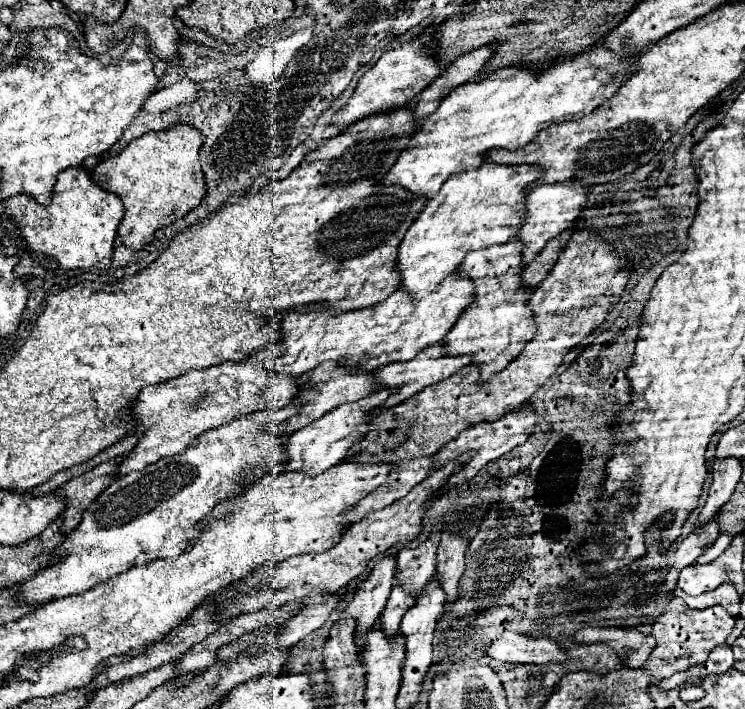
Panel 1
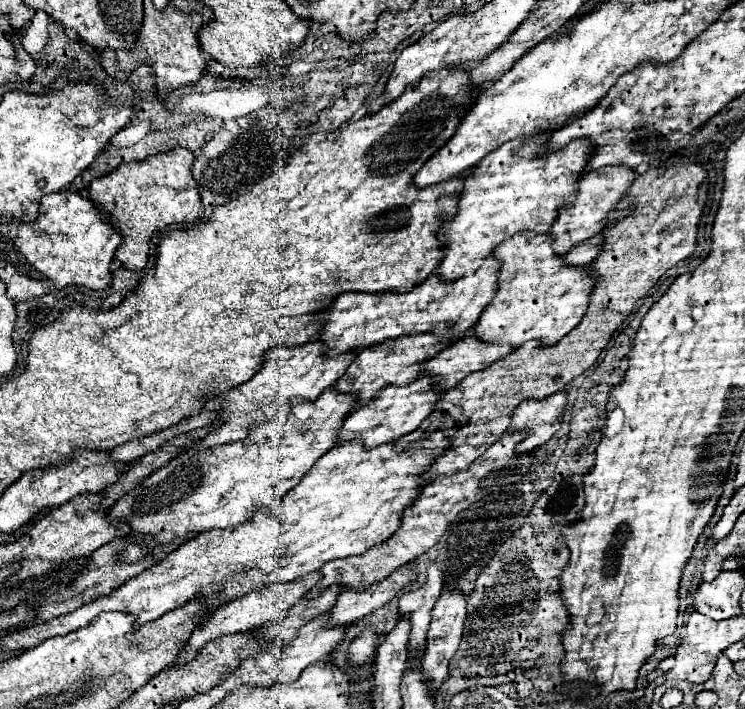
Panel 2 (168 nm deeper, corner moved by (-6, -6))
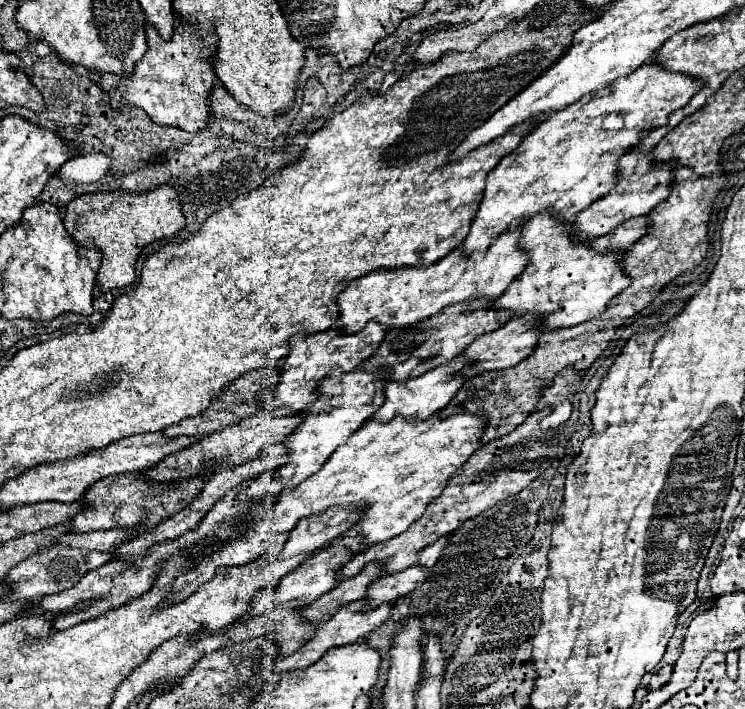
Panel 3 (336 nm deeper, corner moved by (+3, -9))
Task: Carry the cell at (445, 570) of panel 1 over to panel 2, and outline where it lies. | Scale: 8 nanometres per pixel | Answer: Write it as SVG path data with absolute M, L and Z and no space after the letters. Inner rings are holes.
M444 588L436 606L434 606L434 612L432 612L428 644L426 644L426 652L424 652L424 660L422 660L424 678L428 678L432 682L434 690L440 688L440 684L448 678L448 662L460 644L466 614L468 614L466 612L466 596L462 596L462 592L454 592L454 588Z

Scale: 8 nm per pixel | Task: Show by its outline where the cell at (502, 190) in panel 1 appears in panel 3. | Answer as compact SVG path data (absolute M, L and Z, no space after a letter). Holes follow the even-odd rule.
M645 63L637 71L633 71L633 75L617 79L613 87L605 87L605 91L593 91L593 95L585 95L585 99L579 99L577 103L565 107L565 111L557 111L553 119L545 119L545 123L539 123L521 141L521 145L513 153L503 157L499 165L489 173L483 201L477 209L467 239L463 241L463 253L471 257L485 253L493 239L505 233L515 219L529 219L531 215L547 207L555 209L559 219L573 221L577 213L589 207L589 203L611 191L613 183L617 181L617 163L621 155L637 147L637 143L641 143L641 139L645 139L645 135L653 131L653 127L665 125L669 121L667 117L673 111L685 107L699 89L701 79L689 79L689 75L665 71L665 67L657 67L657 63Z

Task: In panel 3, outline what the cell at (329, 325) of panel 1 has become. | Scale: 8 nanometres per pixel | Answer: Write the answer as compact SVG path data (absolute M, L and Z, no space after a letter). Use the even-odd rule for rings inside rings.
M509 227L505 235L499 235L489 251L481 259L461 259L461 249L451 251L447 257L439 259L437 263L413 269L413 267L399 267L399 269L377 269L357 281L353 281L341 295L339 295L339 323L345 333L357 333L369 321L385 323L389 327L401 327L409 323L417 323L425 317L443 311L455 303L471 303L477 307L485 301L495 301L501 297L501 291L509 287L509 283L521 275L529 255L517 247L517 239L521 235L521 227Z

